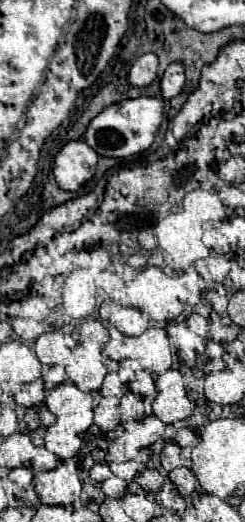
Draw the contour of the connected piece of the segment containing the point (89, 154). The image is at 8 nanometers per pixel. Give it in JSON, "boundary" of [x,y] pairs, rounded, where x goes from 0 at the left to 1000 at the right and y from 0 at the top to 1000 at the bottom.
{"boundary":[[[339,266],[282,270],[224,297],[216,335],[249,362],[314,366],[339,351],[355,351],[388,335],[396,293]]]}

